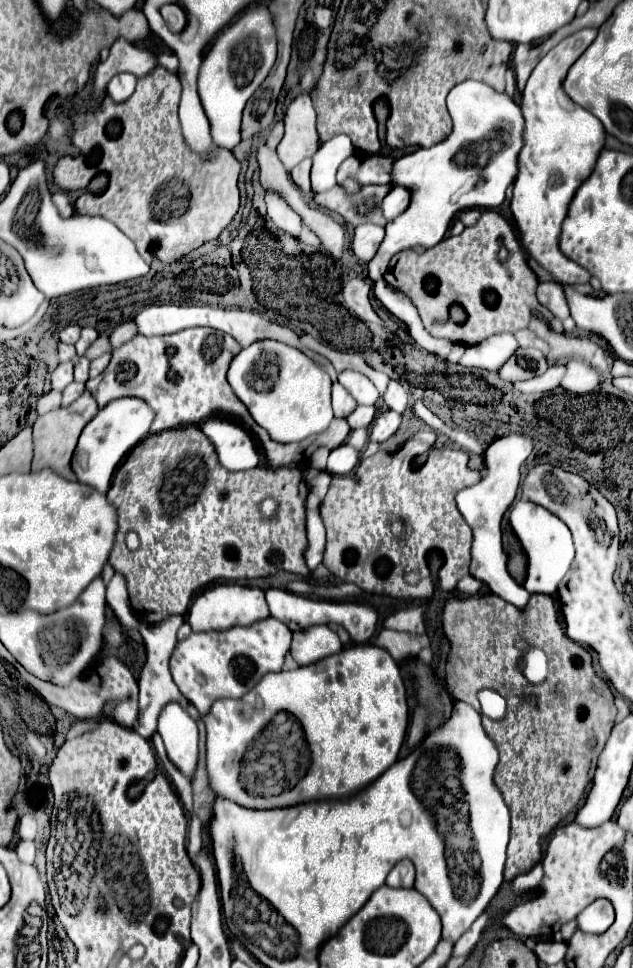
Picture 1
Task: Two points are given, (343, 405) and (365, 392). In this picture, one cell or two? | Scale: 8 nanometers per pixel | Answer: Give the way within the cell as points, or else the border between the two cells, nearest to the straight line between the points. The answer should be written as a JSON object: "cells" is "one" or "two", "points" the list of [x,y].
{"cells":"two","points":[[338,382],[349,392],[349,395],[352,395],[354,397],[354,400],[356,400],[356,402],[359,405]]}

